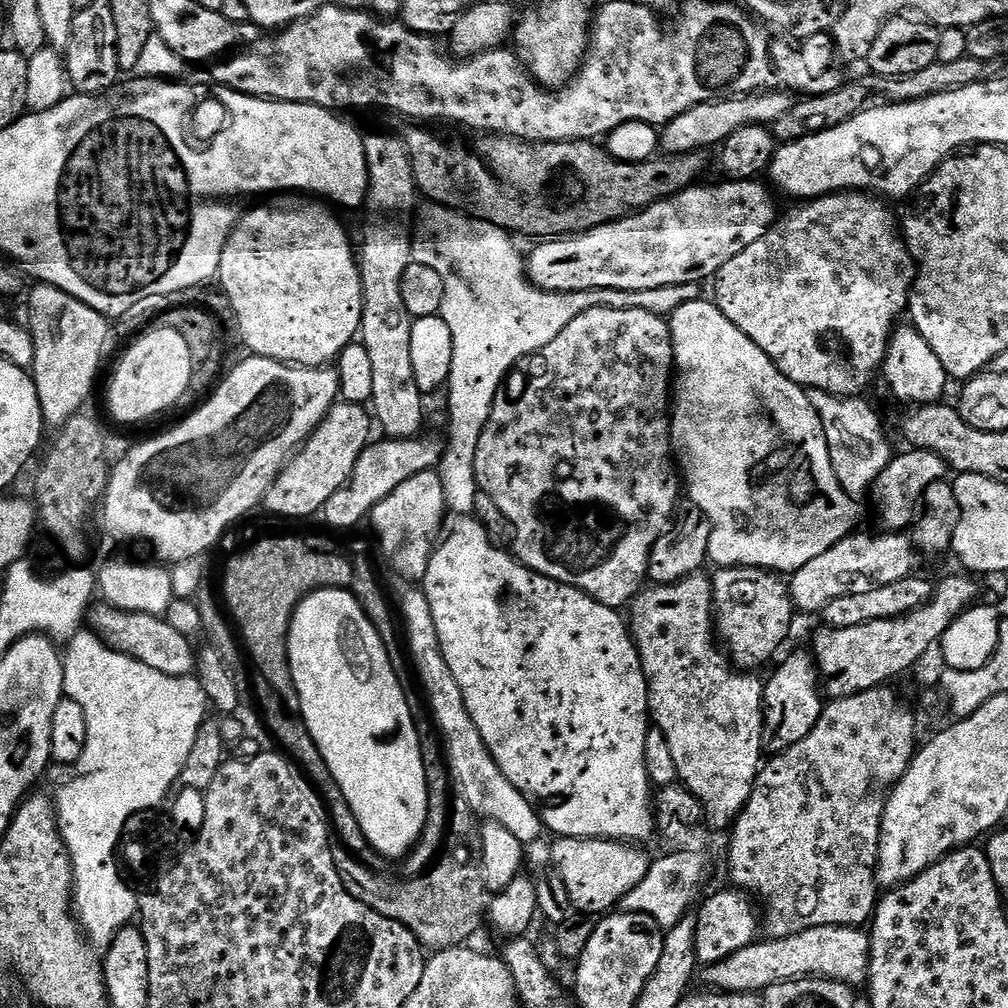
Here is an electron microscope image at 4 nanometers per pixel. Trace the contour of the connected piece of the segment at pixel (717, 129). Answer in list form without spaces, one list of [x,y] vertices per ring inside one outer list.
[[[761,90],[747,92],[744,96],[729,96],[719,100],[707,100],[704,104],[696,104],[690,110],[678,114],[662,128],[662,148],[668,154],[696,154],[699,148],[708,148],[711,144],[723,145],[734,130],[742,130],[747,124],[771,126],[776,123],[786,110],[794,103],[793,97],[784,90]]]

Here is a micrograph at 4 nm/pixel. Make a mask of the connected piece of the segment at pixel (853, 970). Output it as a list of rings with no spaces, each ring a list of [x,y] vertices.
[[[822,926],[804,930],[802,934],[794,934],[790,938],[765,939],[751,944],[722,962],[707,965],[703,969],[702,980],[704,976],[705,982],[709,984],[707,987],[712,990],[753,994],[775,989],[777,984],[805,978],[836,980],[840,984],[857,986],[867,981],[869,964],[870,936],[867,931],[859,927]]]

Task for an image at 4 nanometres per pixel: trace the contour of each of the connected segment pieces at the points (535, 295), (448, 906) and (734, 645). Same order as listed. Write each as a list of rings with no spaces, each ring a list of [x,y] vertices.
[[[432,206],[425,214],[428,223],[428,236],[432,239],[432,252],[435,259],[449,273],[444,281],[444,301],[440,307],[439,316],[450,326],[450,334],[456,332],[454,342],[454,360],[451,363],[451,376],[446,385],[448,392],[448,436],[443,458],[438,465],[438,471],[446,494],[447,509],[460,518],[471,517],[476,506],[476,496],[479,495],[479,484],[474,470],[474,454],[477,453],[478,439],[489,421],[493,402],[503,387],[503,380],[508,372],[508,364],[525,361],[536,352],[541,352],[554,338],[558,338],[561,325],[554,323],[556,308],[551,304],[549,295],[543,289],[538,289],[528,277],[526,260],[520,256],[520,248],[515,244],[513,233],[496,224],[489,224],[483,218],[473,218],[460,210],[447,206]]]
[[[456,802],[450,808],[450,827],[446,837],[446,843],[442,849],[442,855],[433,863],[427,872],[409,879],[408,885],[387,884],[384,880],[379,880],[373,869],[364,867],[360,861],[355,860],[343,846],[333,847],[334,862],[346,890],[355,900],[370,906],[378,914],[386,918],[396,920],[400,924],[405,924],[417,937],[425,949],[441,952],[447,948],[459,948],[467,945],[468,940],[483,925],[486,920],[486,909],[490,903],[486,895],[484,886],[484,875],[480,872],[480,829],[481,821],[469,804]]]
[[[727,568],[712,580],[714,631],[731,663],[740,670],[760,670],[788,636],[794,609],[788,584],[779,575],[761,568]]]

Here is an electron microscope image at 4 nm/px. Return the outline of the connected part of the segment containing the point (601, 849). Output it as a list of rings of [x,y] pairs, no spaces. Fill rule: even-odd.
[[[560,838],[555,842],[557,844],[552,852],[552,860],[556,864],[553,865],[570,894],[573,909],[588,907],[592,912],[607,913],[615,909],[623,901],[624,895],[634,890],[648,873],[650,856],[639,852],[636,849],[639,847],[609,840]]]

